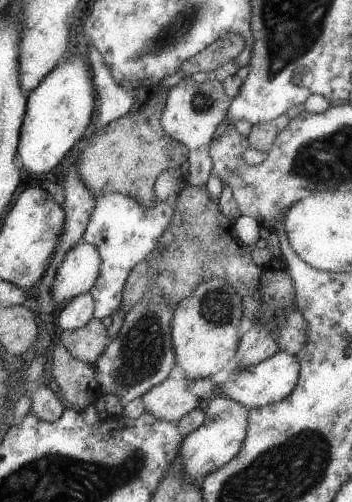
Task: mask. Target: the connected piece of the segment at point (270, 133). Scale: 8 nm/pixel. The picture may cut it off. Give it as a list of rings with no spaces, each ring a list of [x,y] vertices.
[[[295,105],[276,119],[254,124],[247,137],[250,148],[269,151],[282,128],[285,128],[293,117],[303,111],[303,105]]]

